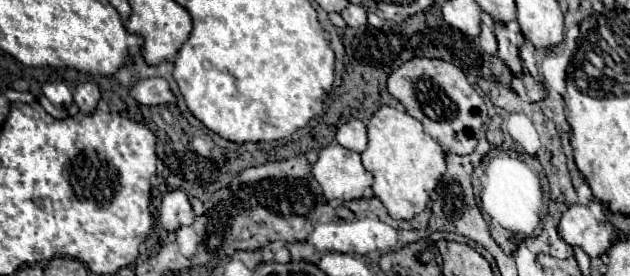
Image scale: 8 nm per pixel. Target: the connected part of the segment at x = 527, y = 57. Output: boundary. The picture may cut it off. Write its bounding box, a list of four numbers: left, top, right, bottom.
[519,41,538,77]

